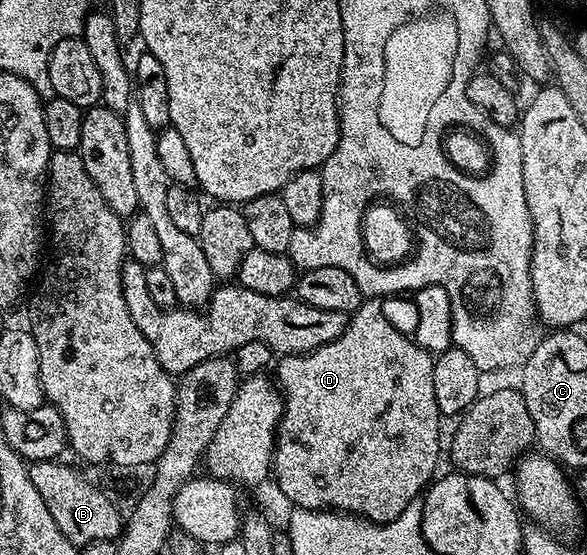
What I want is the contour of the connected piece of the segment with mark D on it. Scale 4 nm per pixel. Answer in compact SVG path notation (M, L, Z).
M365 299L356 308L355 313L348 319L346 331L338 339L310 351L309 353L297 353L284 355L279 358L275 366L275 380L284 398L284 414L280 420L280 428L276 430L276 452L272 455L271 472L276 477L276 485L280 493L288 501L293 501L293 506L302 509L327 509L350 513L354 517L363 517L365 521L387 523L393 521L411 501L417 500L432 484L437 476L436 464L440 461L440 421L442 414L438 403L434 399L434 357L427 349L416 344L411 336L408 337L402 330L396 329L396 325L384 314L384 309L379 300Z

